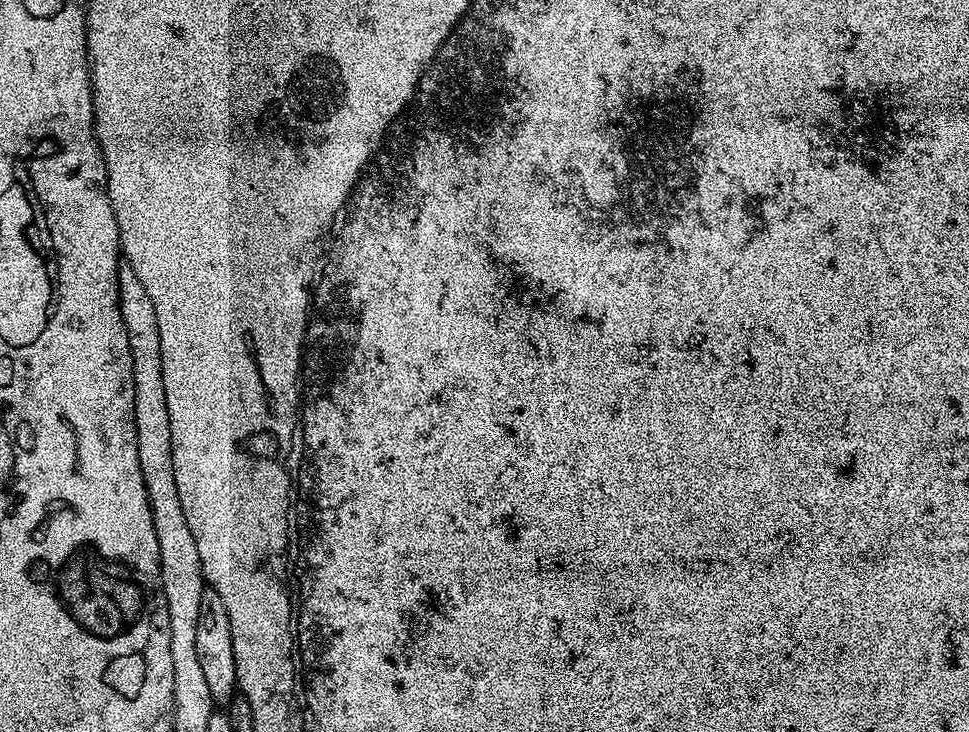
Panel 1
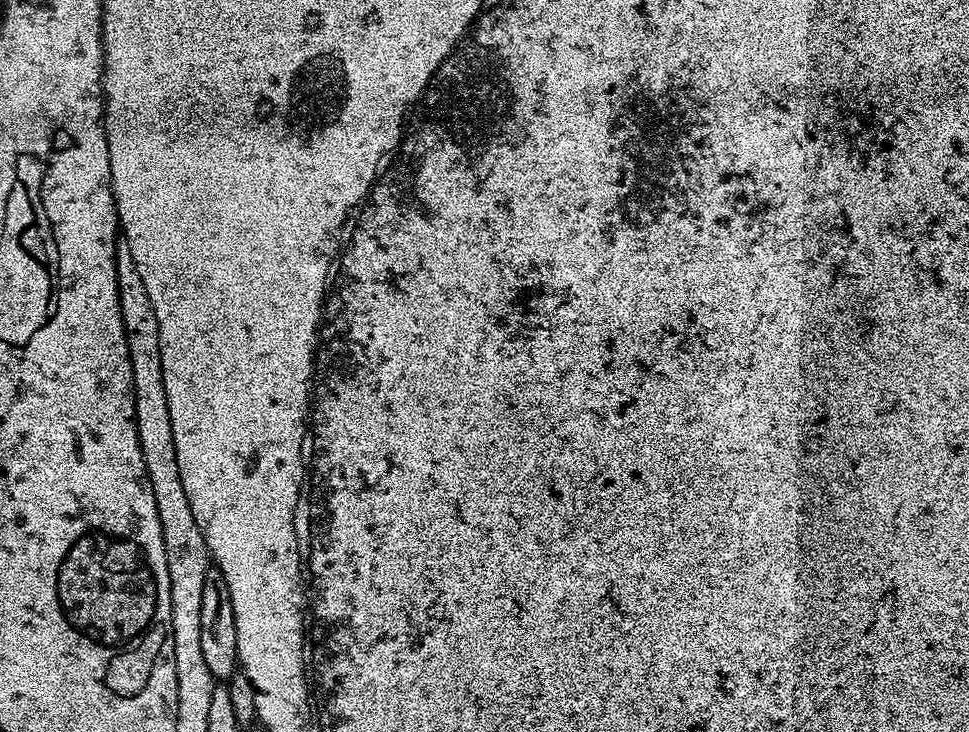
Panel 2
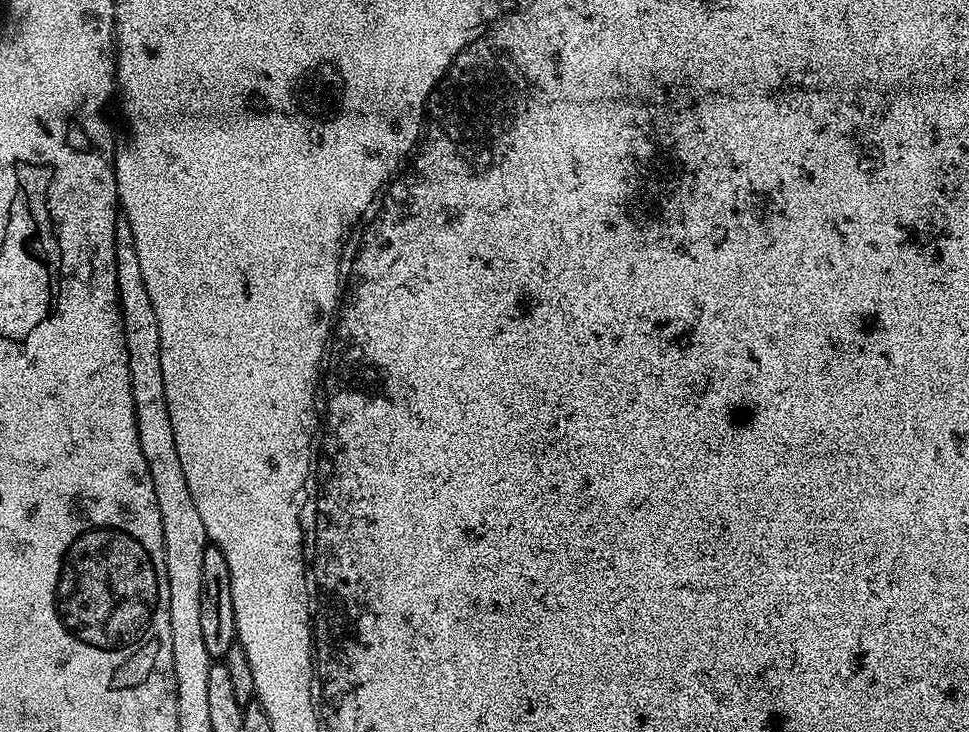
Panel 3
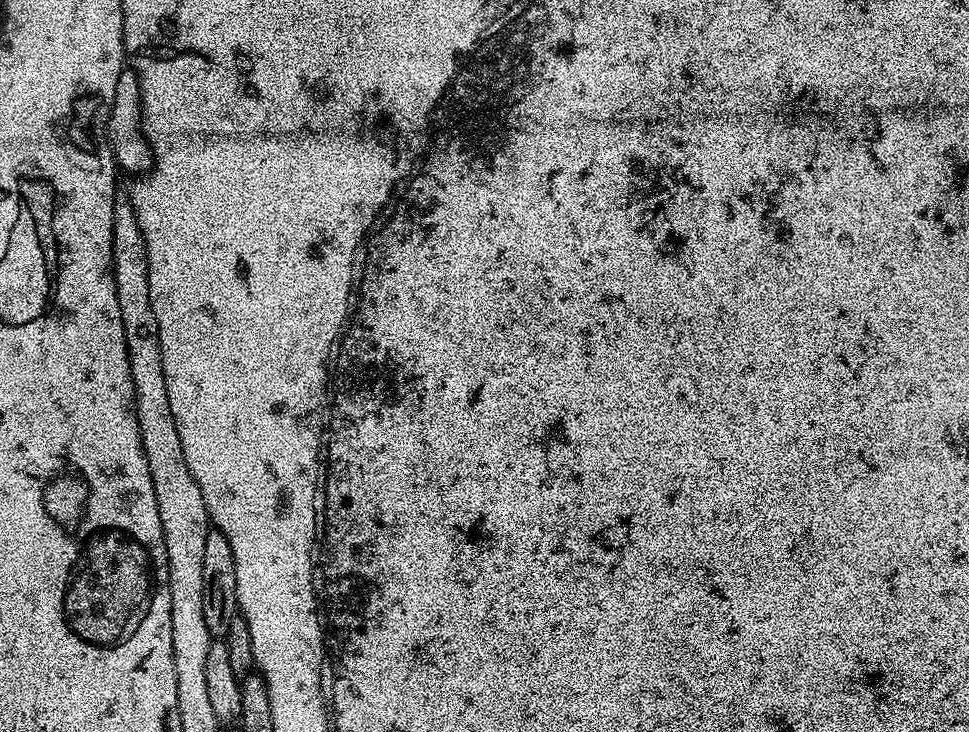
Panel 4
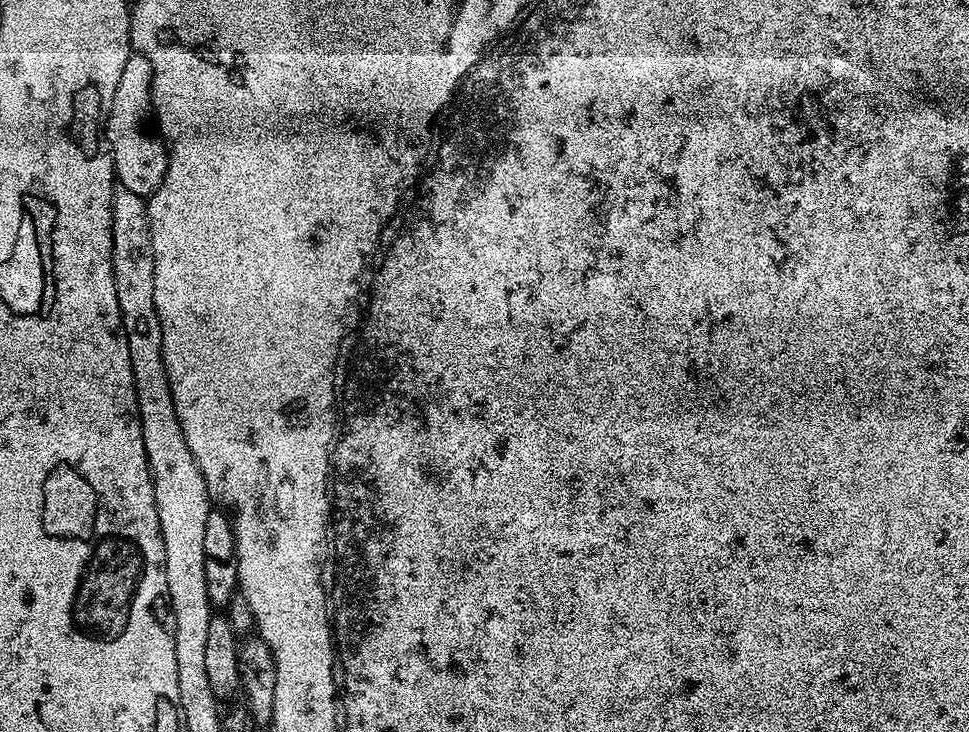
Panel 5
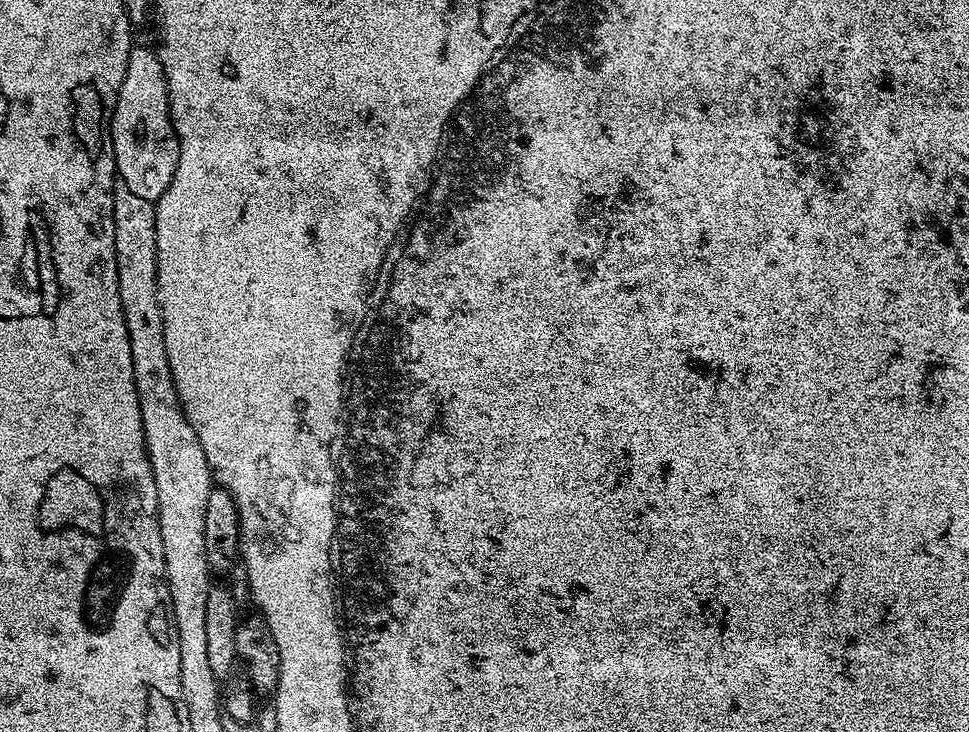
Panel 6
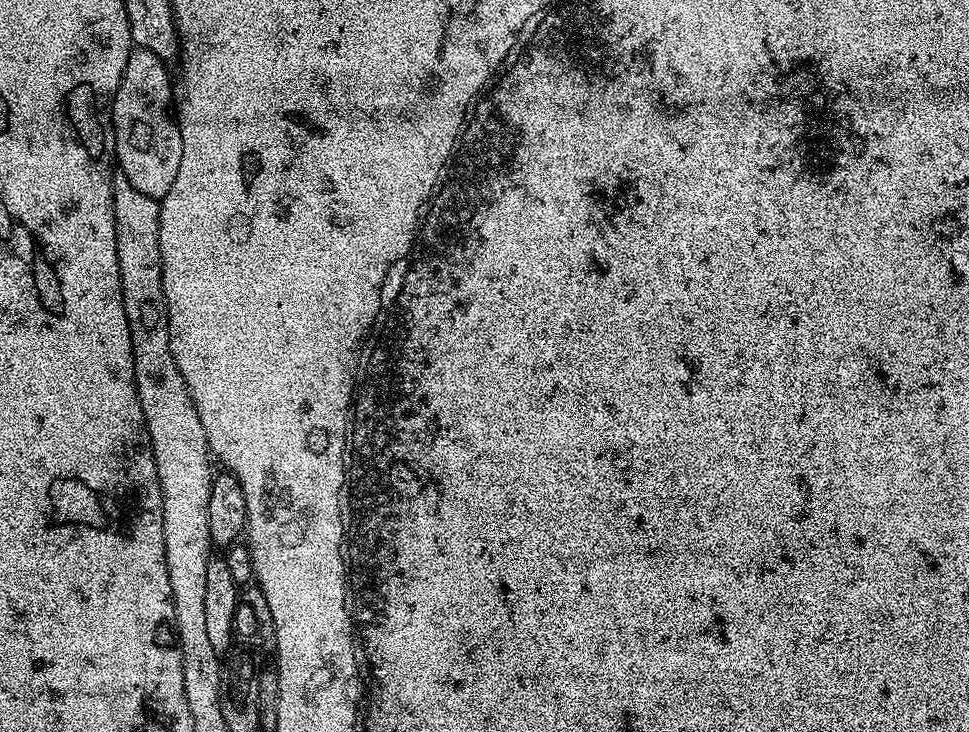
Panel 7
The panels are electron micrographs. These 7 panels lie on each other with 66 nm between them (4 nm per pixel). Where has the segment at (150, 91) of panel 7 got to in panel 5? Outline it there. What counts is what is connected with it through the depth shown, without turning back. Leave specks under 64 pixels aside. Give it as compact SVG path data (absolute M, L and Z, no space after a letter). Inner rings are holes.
M140 53L128 56L104 122L105 140L112 153L113 173L117 181L134 194L145 198L161 185L168 169L167 147L157 135L152 136L146 132L146 126L152 118L152 84L150 62Z

